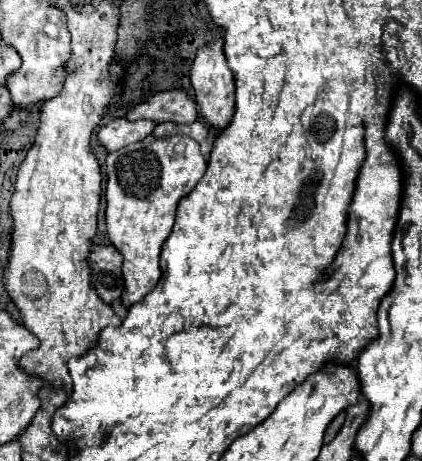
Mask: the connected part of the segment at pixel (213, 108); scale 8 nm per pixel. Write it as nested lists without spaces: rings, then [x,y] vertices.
[[[209,42],[199,48],[197,58],[191,66],[191,84],[195,88],[195,100],[199,104],[199,116],[217,130],[227,128],[235,112],[235,80],[223,54],[223,42]]]

